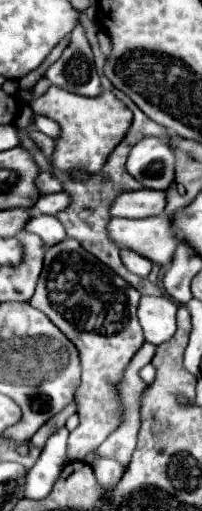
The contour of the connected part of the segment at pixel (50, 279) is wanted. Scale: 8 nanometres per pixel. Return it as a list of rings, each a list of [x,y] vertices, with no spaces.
[[[64,239],[56,245],[52,245],[44,255],[44,269],[40,273],[36,293],[30,301],[32,307],[46,313],[46,317],[78,347],[80,359],[82,359],[82,383],[78,391],[74,393],[76,401],[76,413],[80,417],[80,425],[70,433],[68,439],[68,459],[70,461],[84,461],[84,455],[96,451],[100,443],[120,427],[124,405],[118,395],[118,385],[122,381],[122,375],[130,363],[130,359],[136,355],[136,351],[144,343],[144,335],[136,317],[140,293],[128,285],[120,275],[116,275],[108,265],[104,265],[100,259],[92,257],[84,247],[80,247],[74,239]]]

